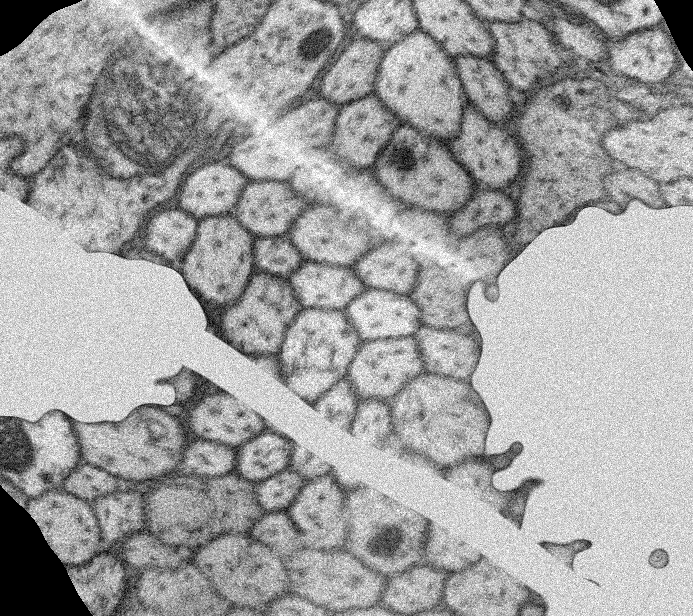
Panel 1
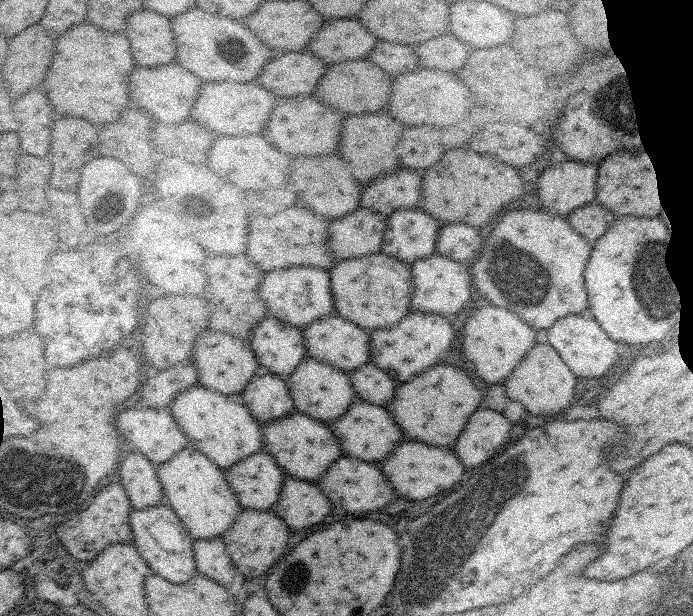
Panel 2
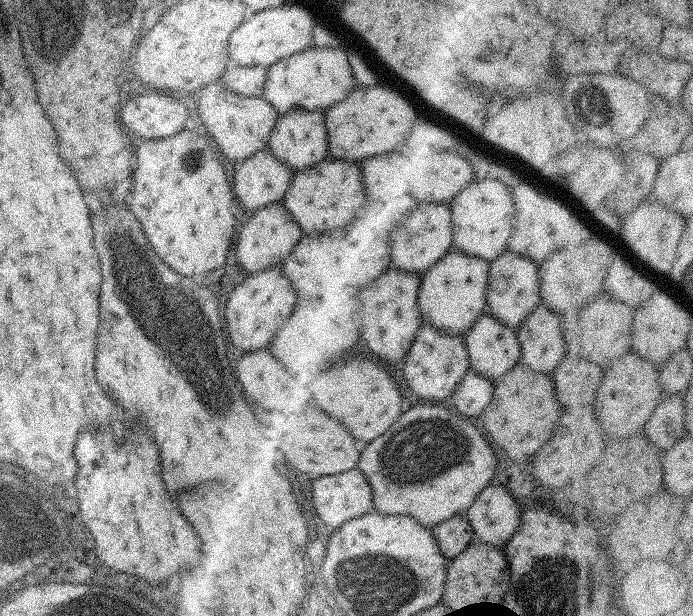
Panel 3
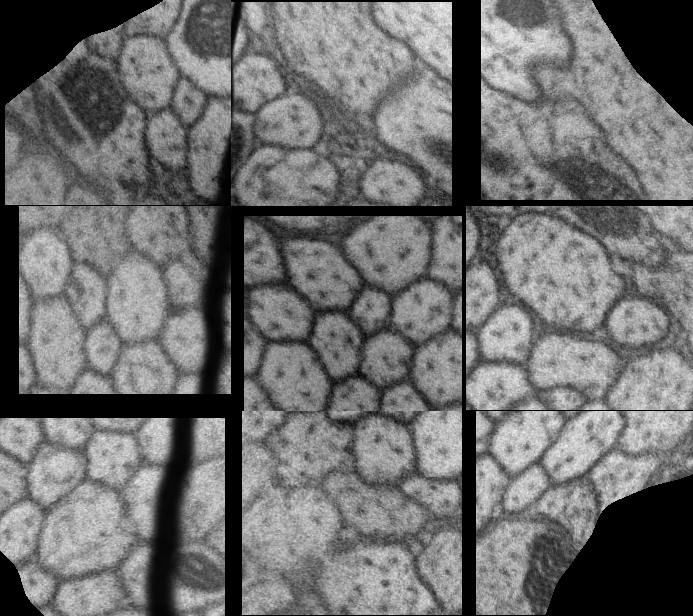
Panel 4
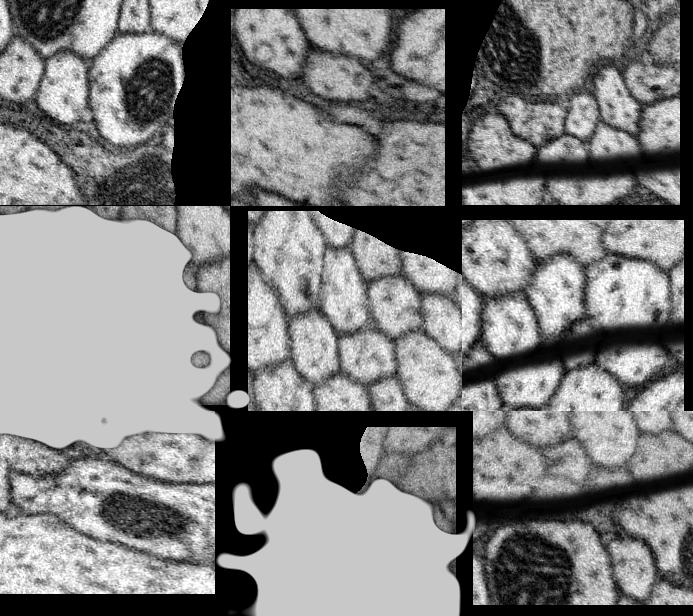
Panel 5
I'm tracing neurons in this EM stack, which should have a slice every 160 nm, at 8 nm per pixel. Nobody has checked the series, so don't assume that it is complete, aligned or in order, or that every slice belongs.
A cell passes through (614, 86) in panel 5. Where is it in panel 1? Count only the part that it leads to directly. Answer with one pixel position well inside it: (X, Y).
(491, 155)

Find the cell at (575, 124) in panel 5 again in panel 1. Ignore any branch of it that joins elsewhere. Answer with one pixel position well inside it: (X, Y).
(483, 83)

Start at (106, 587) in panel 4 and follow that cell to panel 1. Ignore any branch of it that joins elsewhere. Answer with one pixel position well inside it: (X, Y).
(567, 553)

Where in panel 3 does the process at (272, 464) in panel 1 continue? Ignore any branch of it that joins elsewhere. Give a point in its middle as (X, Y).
(491, 350)

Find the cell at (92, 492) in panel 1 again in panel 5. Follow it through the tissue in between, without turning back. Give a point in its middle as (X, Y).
(134, 14)

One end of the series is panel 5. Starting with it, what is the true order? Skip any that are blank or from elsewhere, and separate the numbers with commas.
5, 4, 3, 2, 1

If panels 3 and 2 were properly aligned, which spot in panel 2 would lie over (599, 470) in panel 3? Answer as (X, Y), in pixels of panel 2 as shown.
(486, 98)

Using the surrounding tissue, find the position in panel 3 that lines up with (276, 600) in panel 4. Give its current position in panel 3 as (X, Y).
(585, 46)

